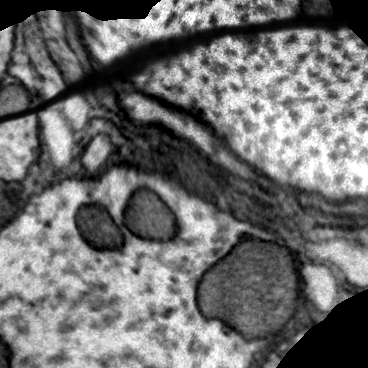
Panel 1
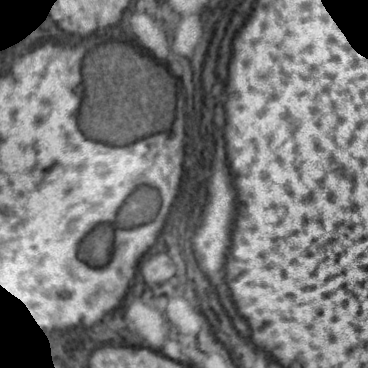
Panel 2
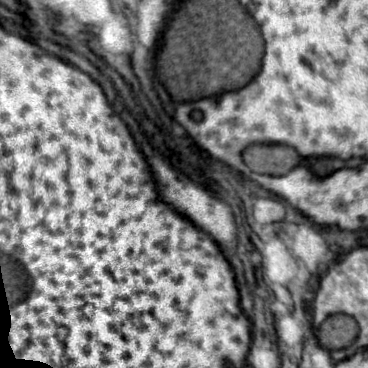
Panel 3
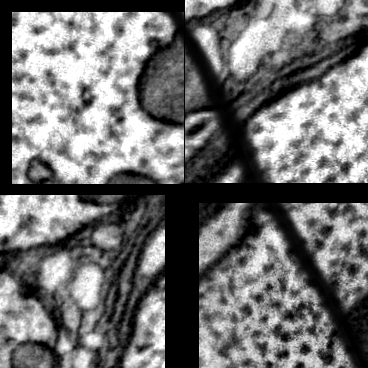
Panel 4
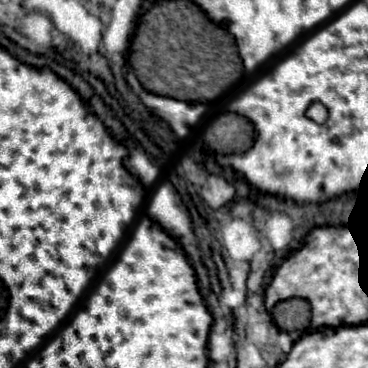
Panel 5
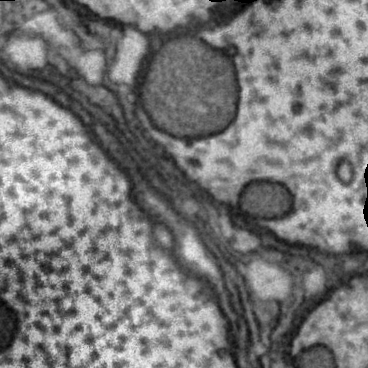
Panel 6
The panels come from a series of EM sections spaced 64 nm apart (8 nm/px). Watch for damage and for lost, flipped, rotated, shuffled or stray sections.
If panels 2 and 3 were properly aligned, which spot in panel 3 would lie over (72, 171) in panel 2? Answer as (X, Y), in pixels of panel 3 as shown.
(286, 78)

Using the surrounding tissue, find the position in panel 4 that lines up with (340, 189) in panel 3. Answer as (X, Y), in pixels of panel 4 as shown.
(44, 209)

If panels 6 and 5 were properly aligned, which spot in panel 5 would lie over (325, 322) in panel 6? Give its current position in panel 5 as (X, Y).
(301, 274)

